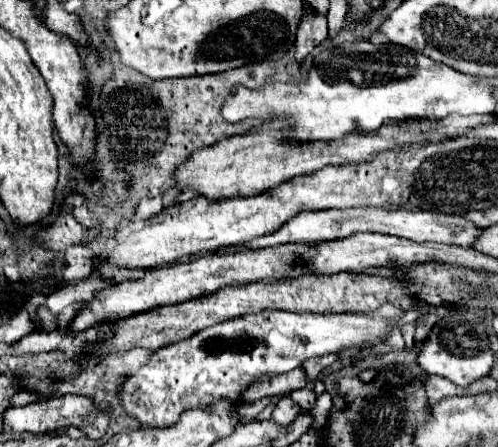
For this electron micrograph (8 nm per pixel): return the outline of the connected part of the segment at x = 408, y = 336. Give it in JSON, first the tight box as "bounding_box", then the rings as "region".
{"bounding_box":[402,321,416,350],"region":[[[408,321],[408,323],[404,323],[402,325],[402,335],[404,335],[404,341],[406,343],[406,350],[410,350],[416,344],[415,342],[415,331],[416,331],[416,323],[412,321]]]}

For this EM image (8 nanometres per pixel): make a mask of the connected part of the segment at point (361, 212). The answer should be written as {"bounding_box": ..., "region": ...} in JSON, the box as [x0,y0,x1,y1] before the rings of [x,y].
{"bounding_box":[248,207,482,247],"region":[[[366,207],[366,209],[326,209],[326,211],[304,211],[292,221],[284,223],[278,231],[254,239],[248,247],[274,247],[284,243],[316,243],[316,241],[336,241],[350,237],[354,233],[382,233],[404,237],[416,243],[442,243],[456,247],[472,247],[482,235],[482,227],[476,227],[462,215],[446,215],[432,211],[416,211],[402,207]]]}

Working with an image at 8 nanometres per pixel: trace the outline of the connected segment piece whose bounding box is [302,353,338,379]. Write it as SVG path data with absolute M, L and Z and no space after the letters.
M330 353L330 355L326 355L326 357L314 357L314 359L310 359L310 361L306 361L304 365L302 365L302 369L306 371L306 375L310 377L310 379L316 379L326 367L330 367L334 361L338 359L338 355L334 353Z

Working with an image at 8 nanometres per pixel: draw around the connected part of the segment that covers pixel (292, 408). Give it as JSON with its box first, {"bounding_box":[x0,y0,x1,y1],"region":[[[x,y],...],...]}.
{"bounding_box":[272,395,302,425],"region":[[[284,395],[284,397],[276,403],[274,413],[272,413],[272,419],[274,419],[278,425],[288,425],[290,421],[294,421],[294,417],[296,417],[300,411],[302,411],[302,407],[300,407],[296,401],[292,401],[288,395]]]}

